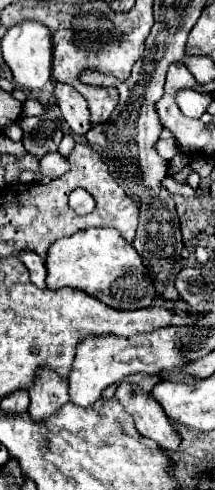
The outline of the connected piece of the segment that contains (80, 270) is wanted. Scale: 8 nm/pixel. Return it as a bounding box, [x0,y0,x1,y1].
[46,229,156,311]

